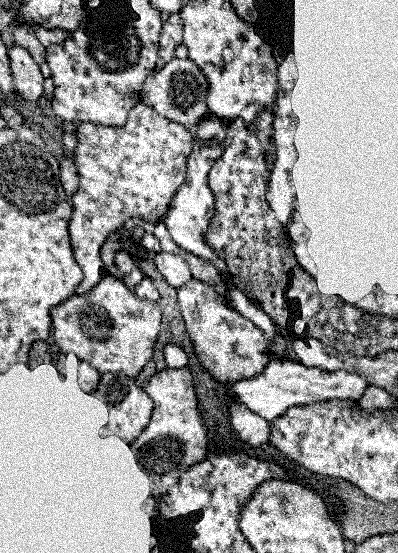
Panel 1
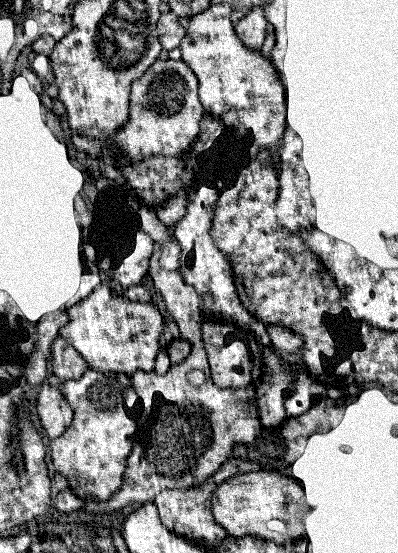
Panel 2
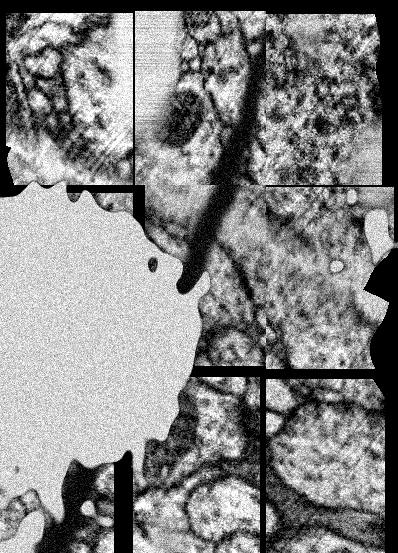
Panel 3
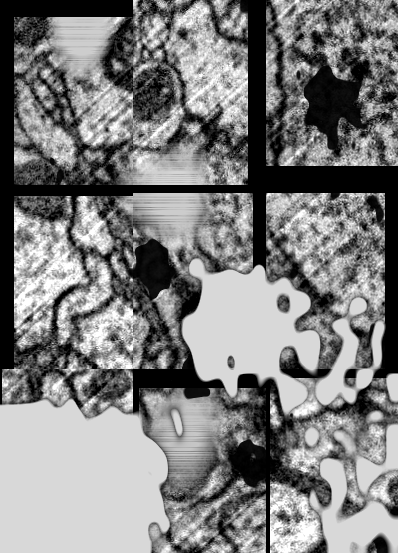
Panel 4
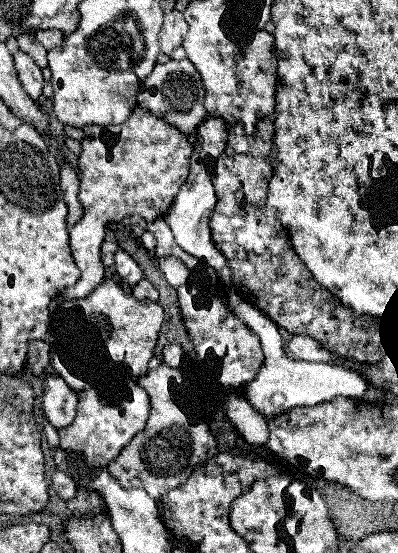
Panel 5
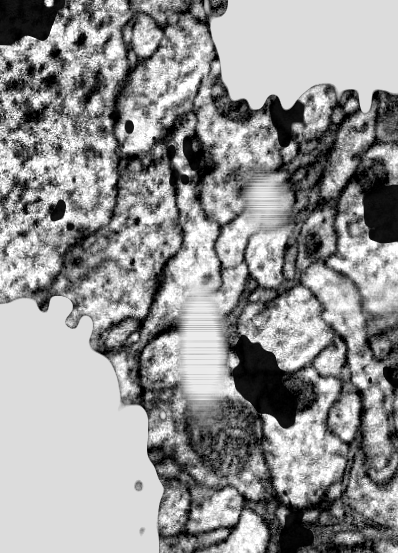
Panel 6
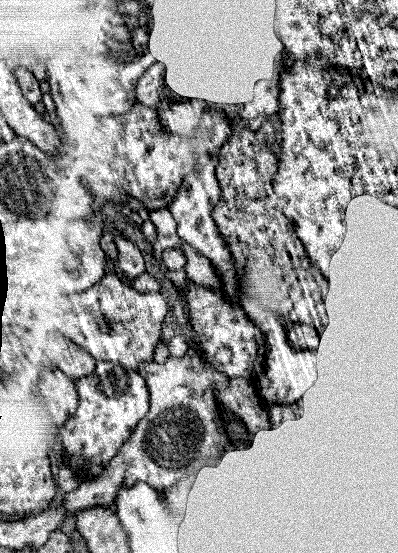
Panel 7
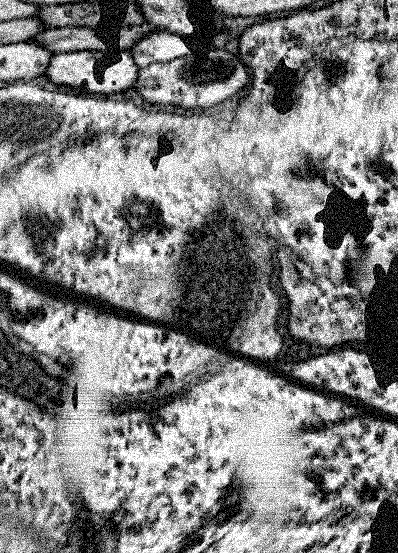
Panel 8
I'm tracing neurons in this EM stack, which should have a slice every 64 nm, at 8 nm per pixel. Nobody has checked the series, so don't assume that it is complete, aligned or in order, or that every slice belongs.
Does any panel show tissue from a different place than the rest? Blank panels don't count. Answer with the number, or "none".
8

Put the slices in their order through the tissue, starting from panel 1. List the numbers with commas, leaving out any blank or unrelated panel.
1, 5, 7, 4, 2, 6, 3

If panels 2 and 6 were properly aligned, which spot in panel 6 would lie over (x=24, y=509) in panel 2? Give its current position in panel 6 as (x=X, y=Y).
(x=373, y=509)

